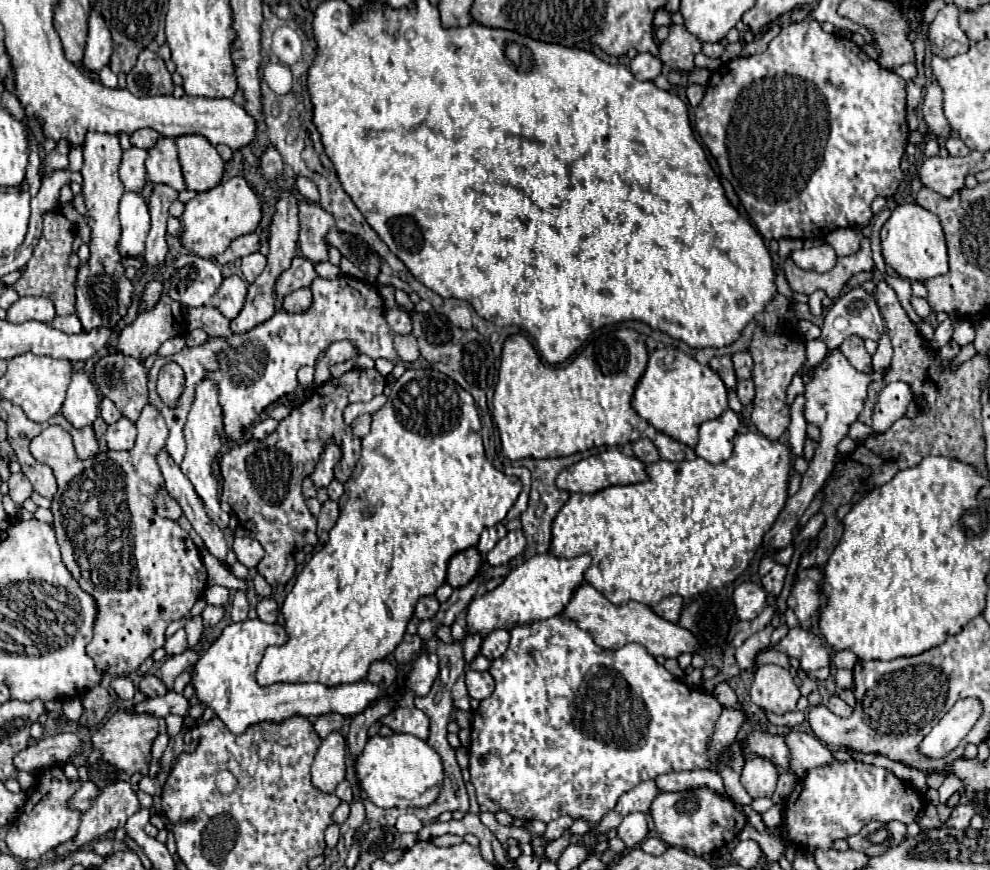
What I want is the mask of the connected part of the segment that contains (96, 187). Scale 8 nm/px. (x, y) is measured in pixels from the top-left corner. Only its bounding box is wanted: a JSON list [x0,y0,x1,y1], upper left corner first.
[75,133,135,331]

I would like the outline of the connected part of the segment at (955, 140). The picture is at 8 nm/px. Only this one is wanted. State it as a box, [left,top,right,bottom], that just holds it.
[945,137,971,155]

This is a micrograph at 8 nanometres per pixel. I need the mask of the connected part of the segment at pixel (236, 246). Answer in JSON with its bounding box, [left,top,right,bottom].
[215,233,259,265]

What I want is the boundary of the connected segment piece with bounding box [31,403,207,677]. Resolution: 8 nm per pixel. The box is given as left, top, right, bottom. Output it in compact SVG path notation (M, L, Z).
M145 405L137 421L137 431L137 441L131 451L107 451L105 455L99 453L87 461L75 455L71 435L59 425L49 425L31 441L31 455L53 469L59 485L51 511L55 517L53 529L61 547L61 559L79 587L89 593L97 605L93 639L87 645L87 655L95 661L97 671L109 673L113 677L133 673L147 657L151 657L155 649L163 647L167 625L187 617L207 587L207 571L189 533L169 519L159 519L151 507L151 495L155 495L155 487L163 485L163 475L155 457L157 451L165 447L169 435L165 419L155 405Z

